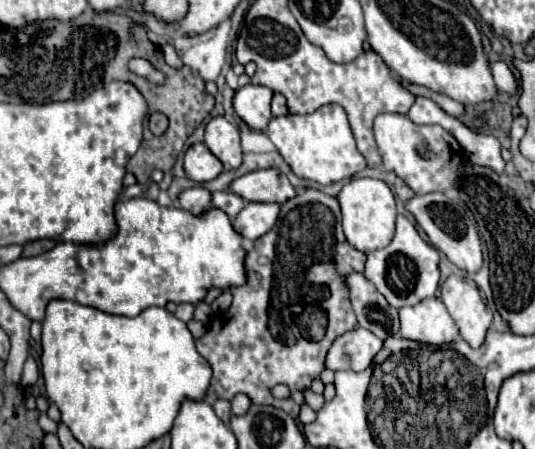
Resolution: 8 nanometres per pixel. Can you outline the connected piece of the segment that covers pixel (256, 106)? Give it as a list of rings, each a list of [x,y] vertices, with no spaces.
[[[262,85],[240,87],[234,95],[234,111],[248,127],[264,131],[272,119],[270,113],[272,95],[274,95],[272,89]]]

